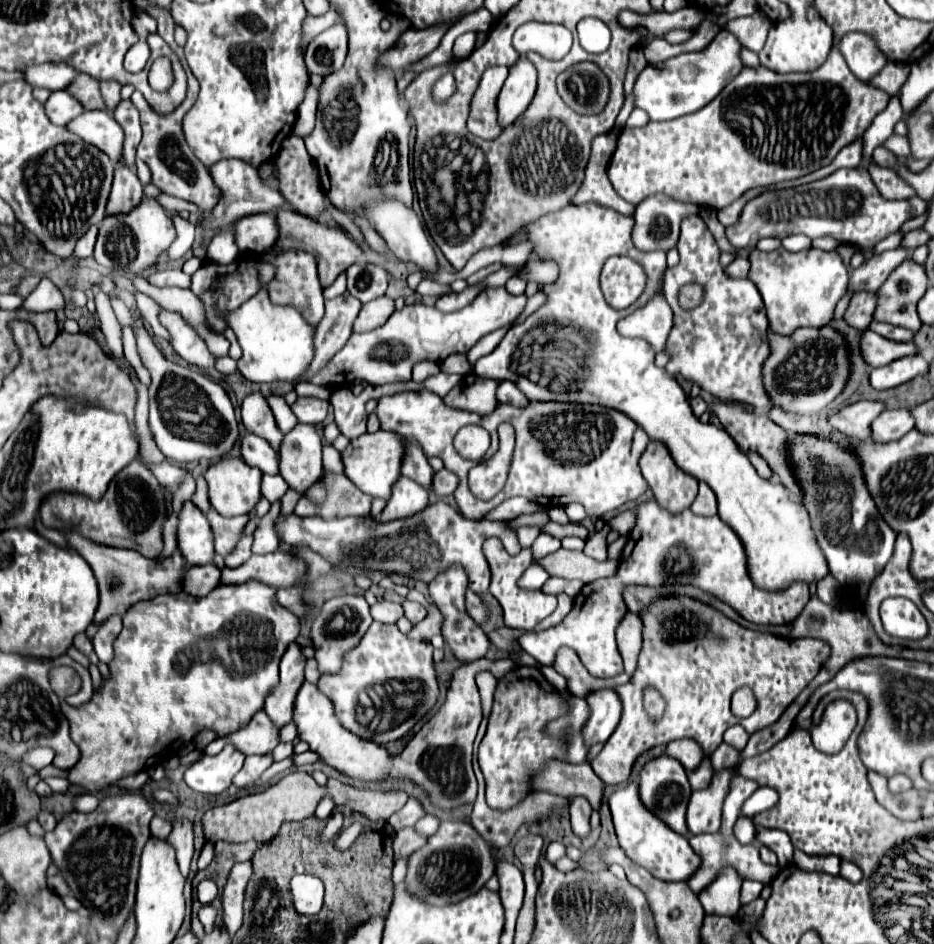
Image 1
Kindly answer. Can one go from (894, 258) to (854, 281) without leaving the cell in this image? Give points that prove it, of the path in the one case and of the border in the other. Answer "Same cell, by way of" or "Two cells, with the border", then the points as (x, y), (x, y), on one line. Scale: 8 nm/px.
Same cell, by way of (874, 267)

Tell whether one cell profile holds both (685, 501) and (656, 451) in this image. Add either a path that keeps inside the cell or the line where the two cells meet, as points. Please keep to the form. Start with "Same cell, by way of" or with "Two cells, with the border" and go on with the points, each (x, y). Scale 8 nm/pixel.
Same cell, by way of (663, 481)

